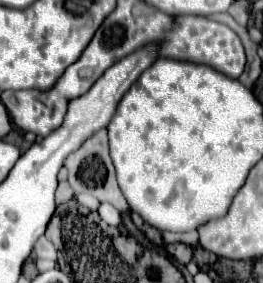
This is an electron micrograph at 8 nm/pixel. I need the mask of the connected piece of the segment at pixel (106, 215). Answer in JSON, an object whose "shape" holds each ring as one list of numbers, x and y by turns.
{"shape":[[102,203,98,207,98,215,108,223,108,225,120,225,120,211,112,207,110,203]]}

